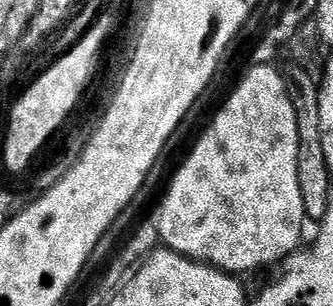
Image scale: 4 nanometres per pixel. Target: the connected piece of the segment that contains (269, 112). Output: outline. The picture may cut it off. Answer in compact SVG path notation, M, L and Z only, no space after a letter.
M253 64L246 72L245 79L233 90L233 95L225 102L225 107L213 118L213 123L205 130L205 135L192 143L193 151L185 158L185 163L177 170L177 175L168 183L164 191L165 199L157 210L155 223L158 228L158 236L162 247L174 250L182 254L184 258L191 258L195 262L205 262L217 270L224 270L226 274L234 276L246 276L252 270L261 270L264 266L273 266L284 263L290 254L296 254L302 245L301 233L307 227L305 209L303 208L303 192L299 192L299 124L295 120L295 108L291 104L289 88L283 74L280 74L273 64Z

